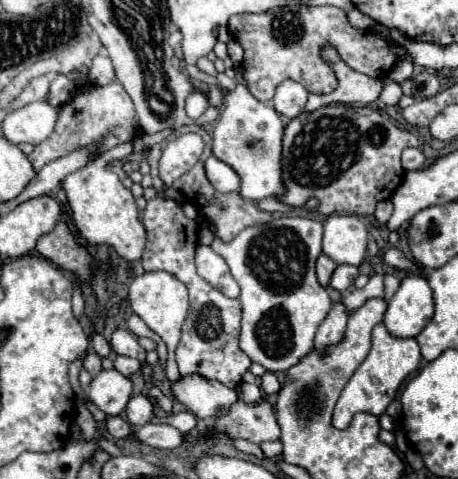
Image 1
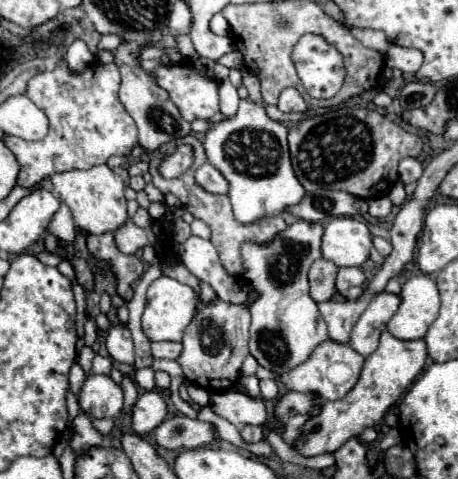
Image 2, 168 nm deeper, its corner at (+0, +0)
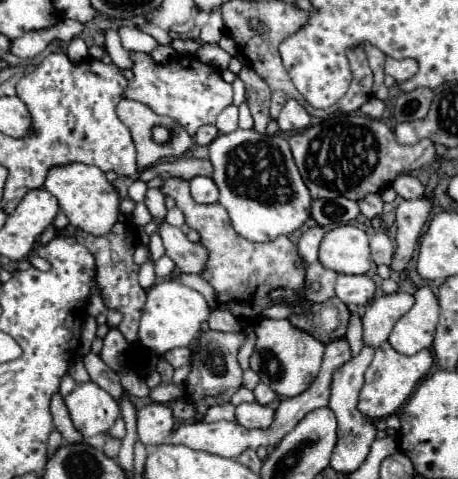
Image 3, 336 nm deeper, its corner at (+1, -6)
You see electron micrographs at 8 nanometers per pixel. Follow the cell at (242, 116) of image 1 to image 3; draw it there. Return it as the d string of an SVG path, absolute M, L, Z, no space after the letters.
M237 128L209 144L213 180L219 188L219 204L229 212L239 236L251 242L269 242L299 230L311 216L311 196L305 186L289 144L283 136L265 136L257 130Z

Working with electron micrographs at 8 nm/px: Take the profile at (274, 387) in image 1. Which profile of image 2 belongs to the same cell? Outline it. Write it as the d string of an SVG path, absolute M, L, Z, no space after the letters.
M260 380L260 392L264 400L276 400L278 398L276 380Z

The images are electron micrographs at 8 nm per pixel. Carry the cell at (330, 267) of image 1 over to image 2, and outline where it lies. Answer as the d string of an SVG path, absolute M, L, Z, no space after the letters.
M320 258L312 264L308 280L310 280L310 296L316 302L324 302L324 300L330 300L334 296L334 292L336 292L336 288L334 288L336 272L338 272L338 266L330 260Z

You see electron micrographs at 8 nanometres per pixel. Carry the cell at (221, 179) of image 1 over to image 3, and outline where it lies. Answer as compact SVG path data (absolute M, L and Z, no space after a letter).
M197 176L189 180L191 186L191 196L195 202L199 204L215 204L219 198L219 190L215 186L215 182L207 176Z

